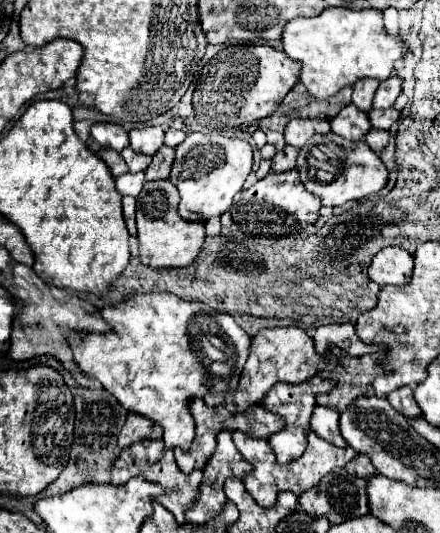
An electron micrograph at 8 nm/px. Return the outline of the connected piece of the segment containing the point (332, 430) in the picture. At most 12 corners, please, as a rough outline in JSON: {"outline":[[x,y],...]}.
{"outline":[[316,405],[310,429],[338,447],[346,447],[338,431],[338,411]]}

